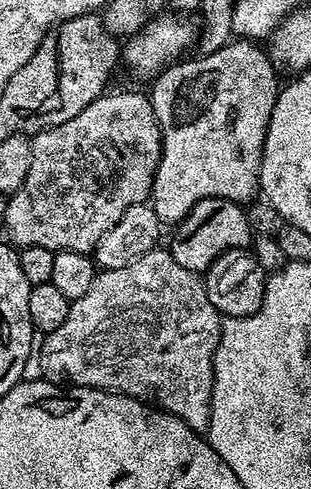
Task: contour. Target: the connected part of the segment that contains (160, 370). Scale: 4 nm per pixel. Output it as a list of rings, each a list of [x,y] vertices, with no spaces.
[[[156,249],[145,253],[133,265],[125,269],[113,269],[112,271],[100,270],[96,274],[93,286],[85,292],[85,297],[74,300],[69,309],[69,317],[53,333],[49,333],[42,340],[43,347],[38,348],[38,353],[44,372],[51,377],[64,375],[70,382],[77,387],[96,387],[99,391],[112,391],[118,395],[128,395],[134,399],[139,399],[145,404],[154,405],[171,415],[176,415],[189,429],[203,433],[206,432],[209,421],[211,420],[211,394],[213,393],[213,361],[215,360],[215,350],[219,344],[219,329],[221,326],[221,316],[218,309],[209,301],[206,282],[201,278],[200,272],[184,269],[173,261],[170,250]]]

